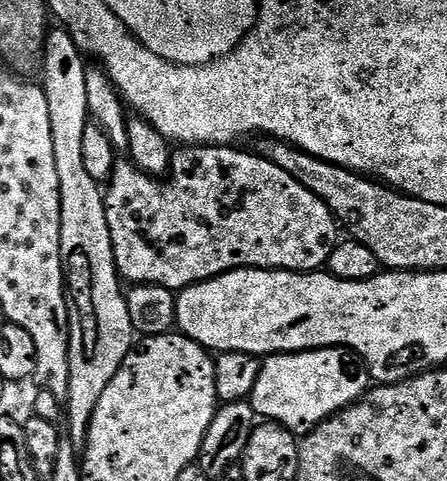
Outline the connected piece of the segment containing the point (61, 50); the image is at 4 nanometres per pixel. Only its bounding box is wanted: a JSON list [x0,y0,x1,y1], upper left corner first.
[42,27,134,447]

